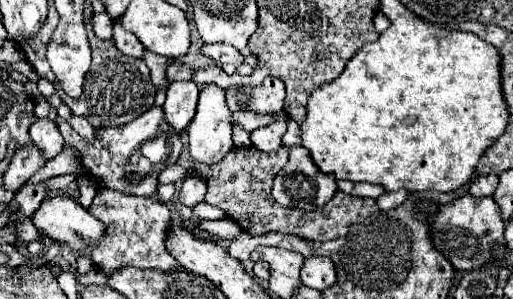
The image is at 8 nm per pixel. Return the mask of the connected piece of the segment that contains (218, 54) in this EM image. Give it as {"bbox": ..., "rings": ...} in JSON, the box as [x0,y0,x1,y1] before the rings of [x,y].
{"bbox":[202,43,244,65],"rings":[[[216,43],[216,45],[204,45],[202,47],[202,53],[204,55],[208,55],[210,59],[214,59],[214,61],[218,61],[218,63],[232,63],[232,65],[242,65],[244,63],[244,55],[238,51],[238,49],[234,49],[234,47],[230,47],[230,45],[224,45],[224,43]]]}

